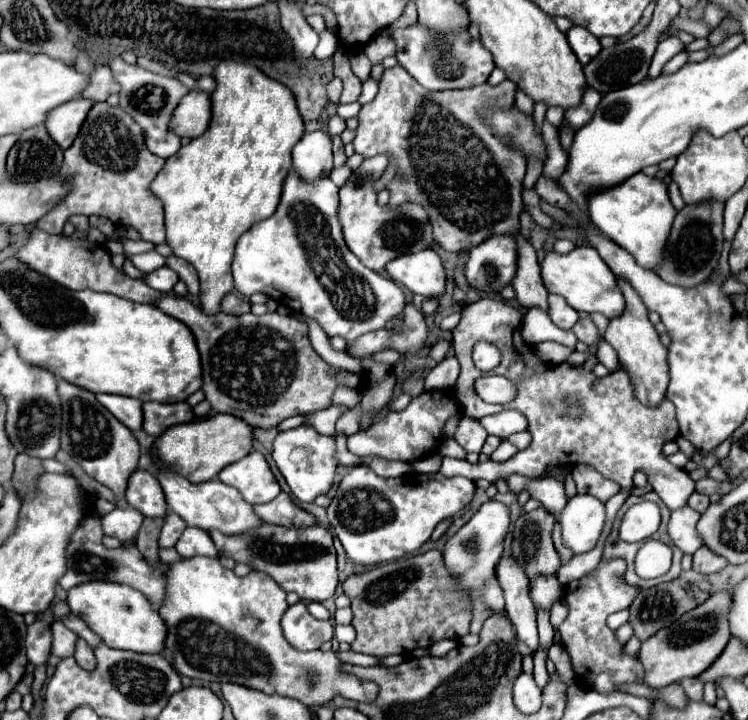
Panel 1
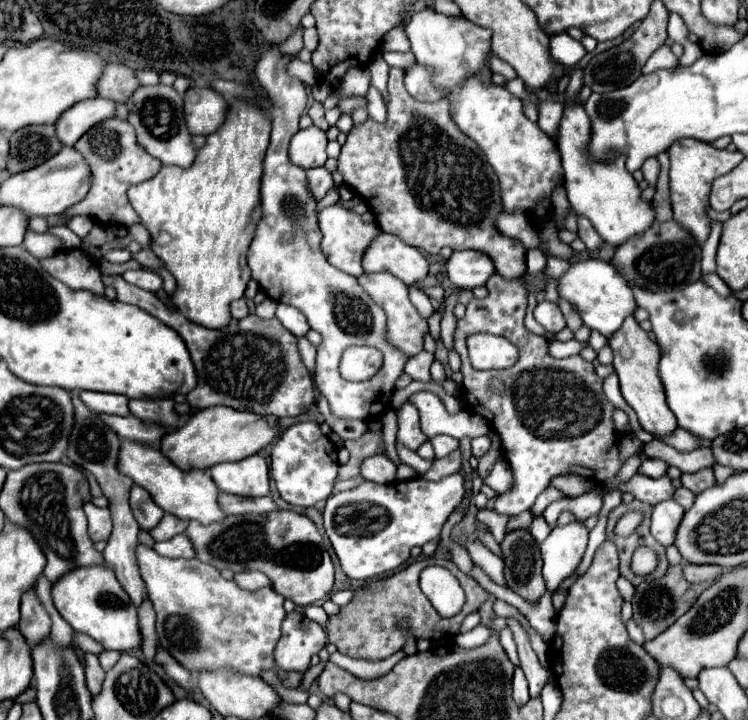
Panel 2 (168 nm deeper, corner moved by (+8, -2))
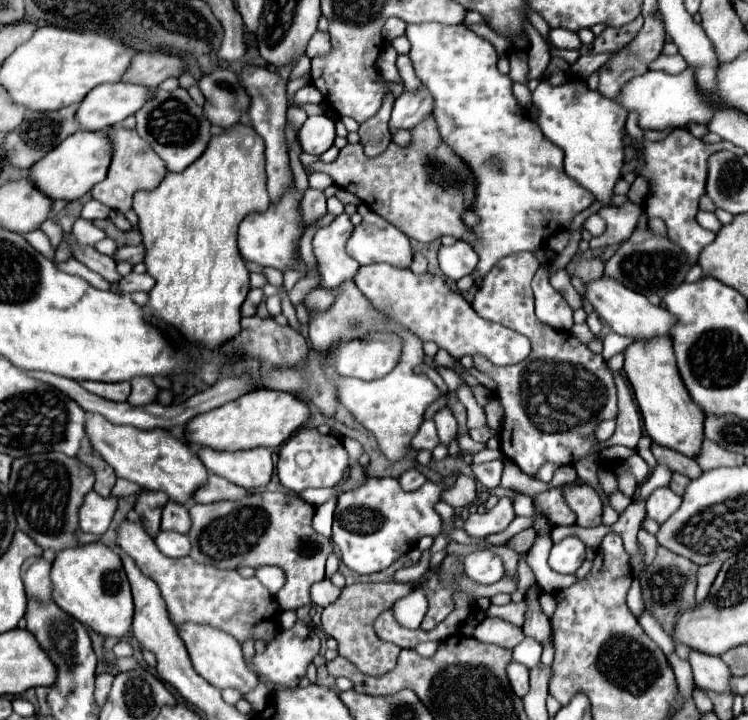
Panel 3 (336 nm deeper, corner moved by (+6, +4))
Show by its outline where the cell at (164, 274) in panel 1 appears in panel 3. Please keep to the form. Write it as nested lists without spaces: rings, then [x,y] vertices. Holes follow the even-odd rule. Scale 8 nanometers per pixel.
[[[130,272],[128,276],[122,278],[122,282],[112,284],[110,290],[128,296],[128,294],[132,294],[132,292],[150,292],[152,286],[154,286],[154,278],[152,278],[150,274],[146,274],[146,272],[144,272],[144,274],[134,274],[134,272]]]

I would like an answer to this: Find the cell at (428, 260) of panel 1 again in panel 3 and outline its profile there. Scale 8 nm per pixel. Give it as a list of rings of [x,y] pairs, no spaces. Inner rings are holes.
[[[362,204],[362,222],[352,230],[346,252],[360,264],[386,262],[396,268],[410,268],[414,250],[406,234]]]

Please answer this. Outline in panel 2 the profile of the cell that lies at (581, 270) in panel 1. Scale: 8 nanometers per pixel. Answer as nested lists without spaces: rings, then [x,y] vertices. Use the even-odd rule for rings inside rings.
[[[586,258],[572,262],[570,268],[558,278],[558,294],[580,312],[588,328],[598,330],[608,338],[622,326],[624,318],[632,316],[636,310],[632,290],[624,282],[626,280],[612,268],[612,264],[598,258]]]

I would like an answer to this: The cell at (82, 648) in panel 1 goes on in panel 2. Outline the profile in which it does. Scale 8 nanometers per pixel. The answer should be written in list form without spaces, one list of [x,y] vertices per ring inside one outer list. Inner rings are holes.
[[[84,654],[84,670],[86,670],[86,684],[88,684],[90,692],[96,694],[102,686],[102,680],[104,680],[104,670],[98,664],[96,654]]]

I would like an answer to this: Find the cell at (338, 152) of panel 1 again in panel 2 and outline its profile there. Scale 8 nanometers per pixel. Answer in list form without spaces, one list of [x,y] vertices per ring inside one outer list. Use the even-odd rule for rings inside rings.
[[[310,168],[306,174],[310,180],[310,190],[316,196],[316,200],[320,200],[334,186],[332,172],[326,168]]]

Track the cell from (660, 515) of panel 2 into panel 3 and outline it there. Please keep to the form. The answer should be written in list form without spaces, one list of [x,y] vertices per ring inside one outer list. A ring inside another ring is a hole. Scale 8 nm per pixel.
[[[656,488],[648,500],[646,500],[646,512],[650,518],[654,518],[656,522],[664,522],[670,514],[674,514],[680,506],[682,498],[678,494],[674,494],[670,488]]]

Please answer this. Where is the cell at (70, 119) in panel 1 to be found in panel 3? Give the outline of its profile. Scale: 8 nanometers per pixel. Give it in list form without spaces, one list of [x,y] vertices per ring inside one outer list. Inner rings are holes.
[[[116,82],[106,86],[96,86],[78,108],[78,122],[82,130],[102,130],[120,124],[124,118],[138,112],[146,98],[154,94],[152,88]]]

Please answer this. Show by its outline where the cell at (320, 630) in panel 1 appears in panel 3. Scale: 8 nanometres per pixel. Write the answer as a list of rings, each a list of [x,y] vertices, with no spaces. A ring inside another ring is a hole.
[[[296,622],[294,628],[278,632],[274,636],[274,642],[266,644],[264,652],[256,652],[250,662],[250,668],[254,670],[258,680],[292,688],[292,686],[298,686],[298,680],[306,676],[306,668],[314,660],[318,650],[320,650],[320,638],[304,622]]]

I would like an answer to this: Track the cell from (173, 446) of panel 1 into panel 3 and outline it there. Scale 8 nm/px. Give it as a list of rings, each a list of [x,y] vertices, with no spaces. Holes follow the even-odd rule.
[[[252,390],[224,406],[208,410],[192,418],[186,426],[186,440],[200,446],[210,446],[214,450],[250,450],[258,446],[280,446],[298,432],[310,418],[310,408],[302,398],[290,392],[276,390]]]

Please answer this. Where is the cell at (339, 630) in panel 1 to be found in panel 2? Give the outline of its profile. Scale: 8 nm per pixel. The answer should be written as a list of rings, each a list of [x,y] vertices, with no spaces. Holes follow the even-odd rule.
[[[318,604],[306,606],[306,608],[304,608],[304,614],[306,614],[310,620],[318,622],[320,626],[324,626],[324,624],[326,624],[326,620],[328,620],[328,614],[326,614],[326,612],[322,610],[322,606],[318,606]]]

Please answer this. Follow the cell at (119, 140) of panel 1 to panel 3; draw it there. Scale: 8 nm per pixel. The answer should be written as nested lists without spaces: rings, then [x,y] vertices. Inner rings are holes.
[[[108,128],[108,136],[114,144],[114,156],[112,164],[108,170],[106,180],[98,182],[92,188],[92,198],[106,204],[108,208],[128,212],[132,208],[132,196],[136,190],[152,190],[160,184],[160,180],[166,176],[166,166],[154,150],[150,150],[148,142],[138,136],[136,130],[126,130],[126,128]]]

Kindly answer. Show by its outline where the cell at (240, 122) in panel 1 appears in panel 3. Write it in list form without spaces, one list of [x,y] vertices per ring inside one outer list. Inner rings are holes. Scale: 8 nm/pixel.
[[[238,122],[236,126],[232,126],[230,130],[226,130],[226,134],[220,136],[212,136],[210,146],[206,148],[206,154],[202,154],[202,158],[198,158],[198,162],[190,164],[186,170],[172,174],[168,172],[162,180],[162,184],[156,190],[140,190],[134,194],[134,212],[138,214],[138,228],[144,236],[144,248],[146,248],[146,256],[144,256],[144,264],[146,264],[146,272],[156,280],[156,286],[150,290],[150,298],[148,298],[148,306],[152,316],[156,316],[158,320],[166,322],[168,326],[176,328],[190,344],[198,344],[206,350],[216,350],[218,346],[222,346],[222,342],[228,342],[230,338],[234,338],[240,330],[240,306],[246,300],[246,294],[250,290],[250,282],[248,282],[248,270],[244,266],[244,260],[238,252],[238,244],[236,244],[236,234],[238,234],[238,224],[242,222],[244,216],[254,214],[254,212],[266,212],[270,206],[268,200],[268,192],[266,192],[266,174],[264,174],[264,142],[262,138],[258,138],[258,134],[254,132],[254,128]]]

